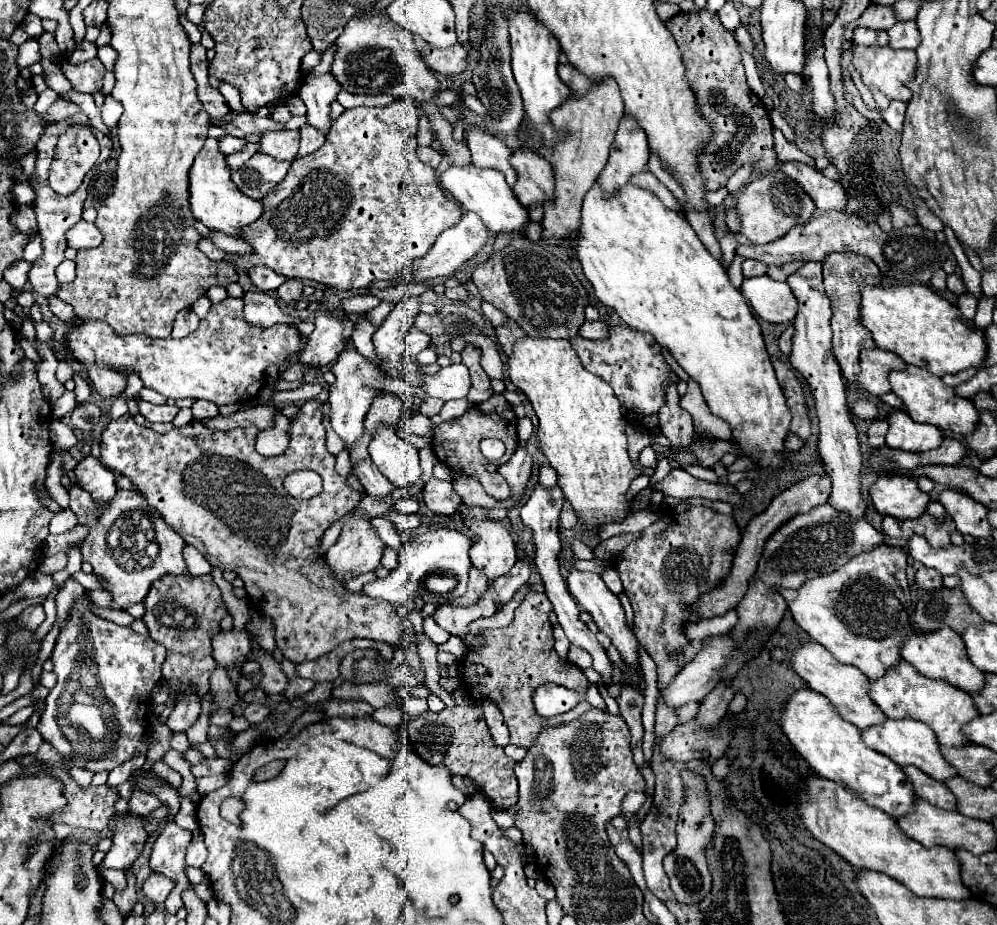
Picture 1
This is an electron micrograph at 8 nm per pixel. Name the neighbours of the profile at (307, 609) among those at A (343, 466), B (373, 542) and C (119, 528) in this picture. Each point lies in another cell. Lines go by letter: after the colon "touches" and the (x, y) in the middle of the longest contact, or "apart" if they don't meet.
A: touches (336, 470)
B: touches (332, 569)
C: touches (161, 516)

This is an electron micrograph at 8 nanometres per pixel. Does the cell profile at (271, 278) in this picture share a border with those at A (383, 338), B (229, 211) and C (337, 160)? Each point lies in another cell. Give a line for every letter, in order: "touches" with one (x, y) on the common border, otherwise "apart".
A: apart
B: apart
C: touches (269, 268)

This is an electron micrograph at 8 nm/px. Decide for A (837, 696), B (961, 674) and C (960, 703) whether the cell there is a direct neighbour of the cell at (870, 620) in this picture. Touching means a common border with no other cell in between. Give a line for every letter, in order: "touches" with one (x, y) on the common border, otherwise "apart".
A: touches (841, 662)
B: touches (903, 643)
C: touches (887, 671)

